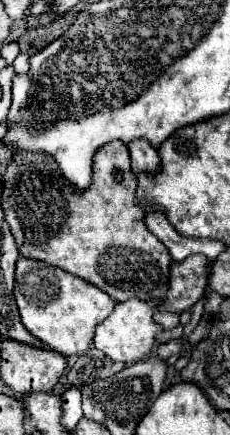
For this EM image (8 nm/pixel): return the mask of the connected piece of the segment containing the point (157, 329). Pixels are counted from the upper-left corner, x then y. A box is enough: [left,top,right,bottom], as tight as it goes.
[95,299,163,365]

